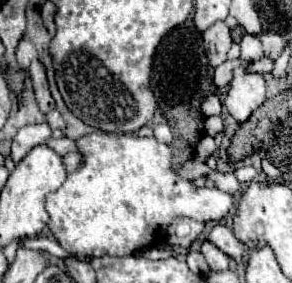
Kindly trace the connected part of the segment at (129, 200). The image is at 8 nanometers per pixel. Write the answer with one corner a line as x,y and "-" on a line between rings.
93,132
77,140
83,156
81,166
67,176
63,186
47,196
45,208
51,216
49,228
59,244
73,256
129,256
141,248
155,246
155,240
165,240
165,230
177,216
187,216
199,222
219,222
233,206
233,196
207,186
193,186
171,170
171,148
155,138
139,138
135,134

